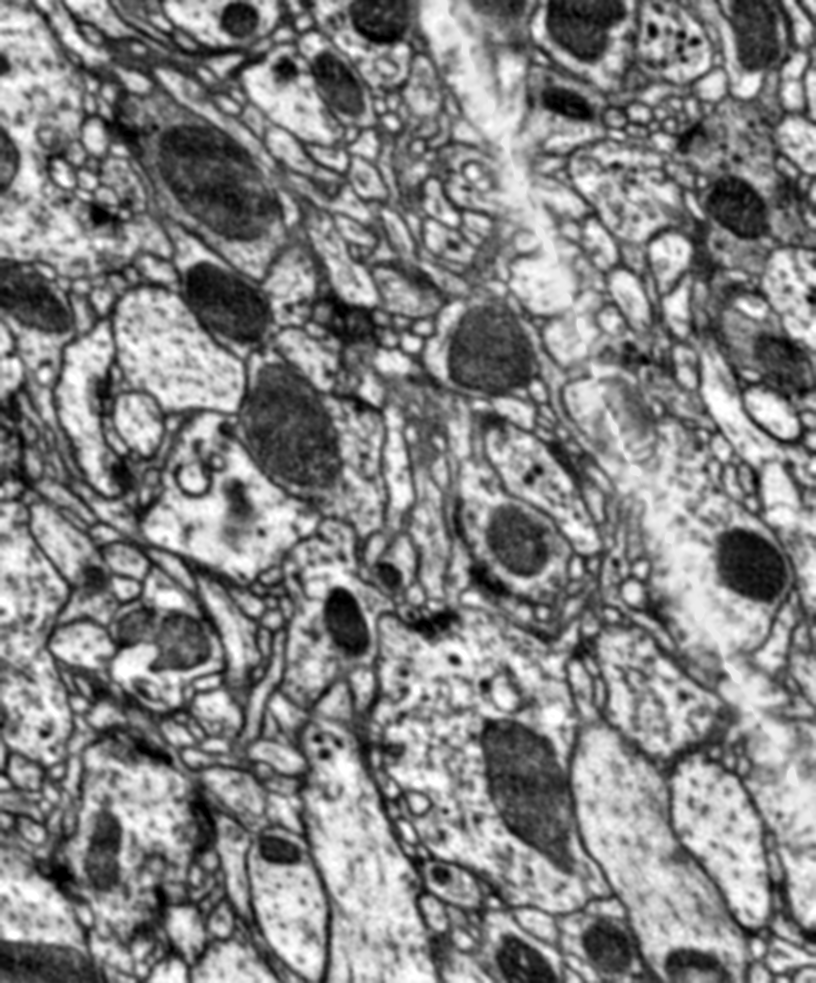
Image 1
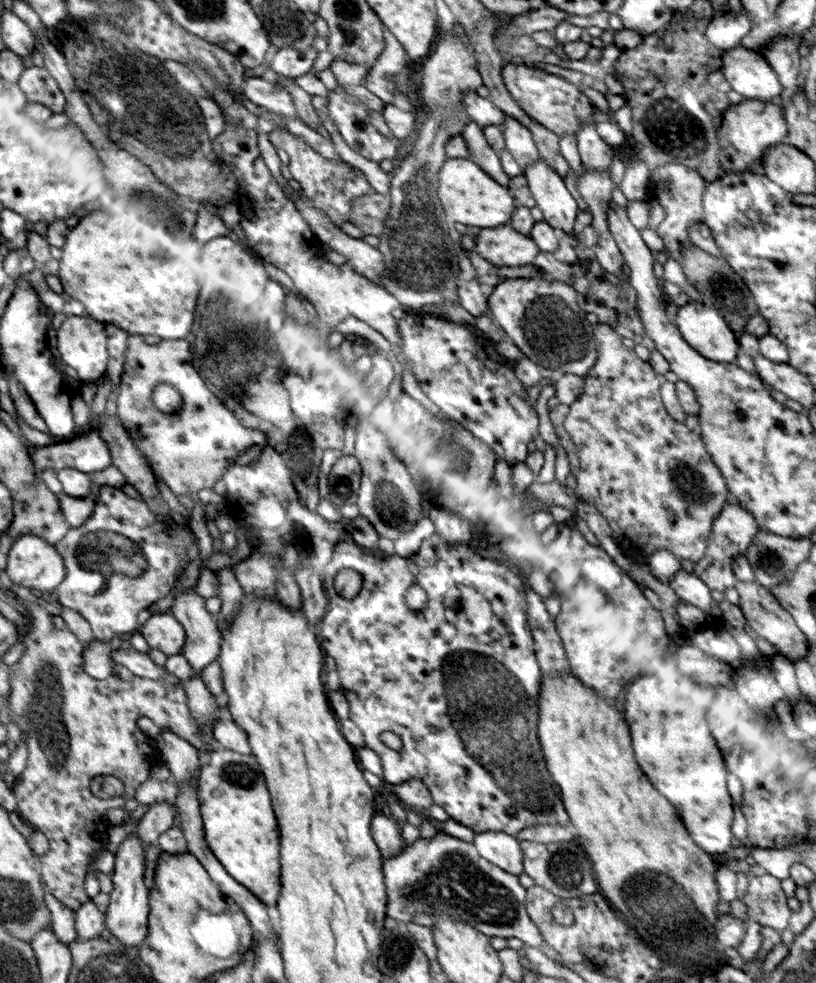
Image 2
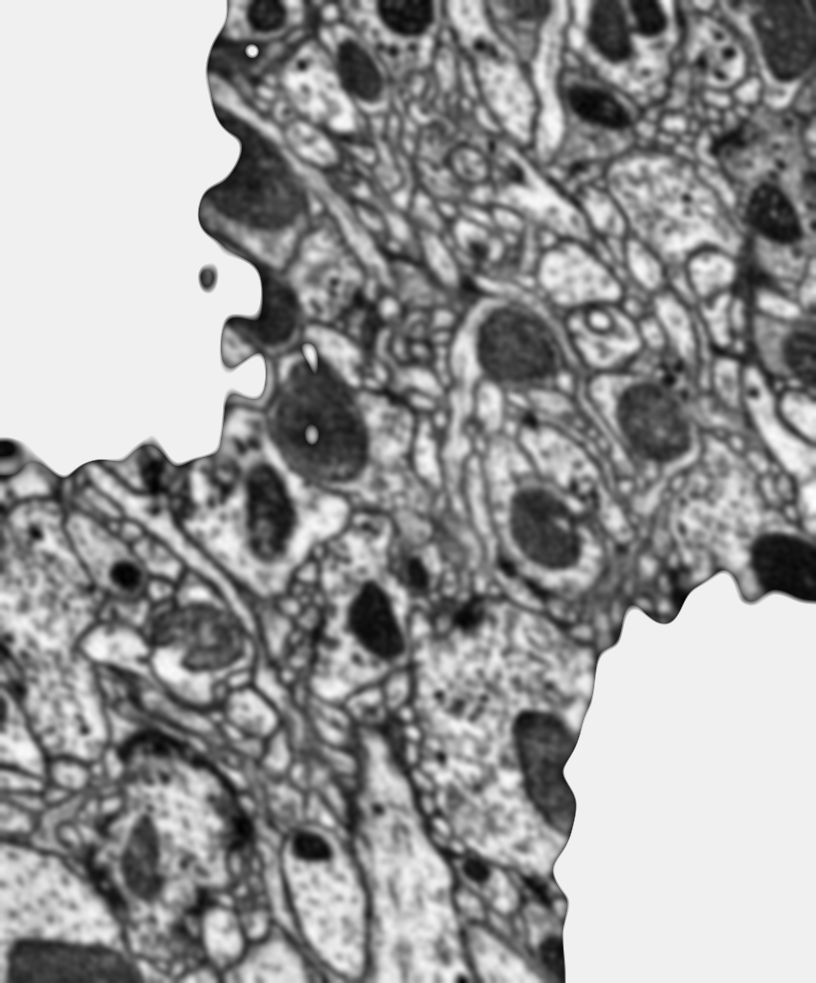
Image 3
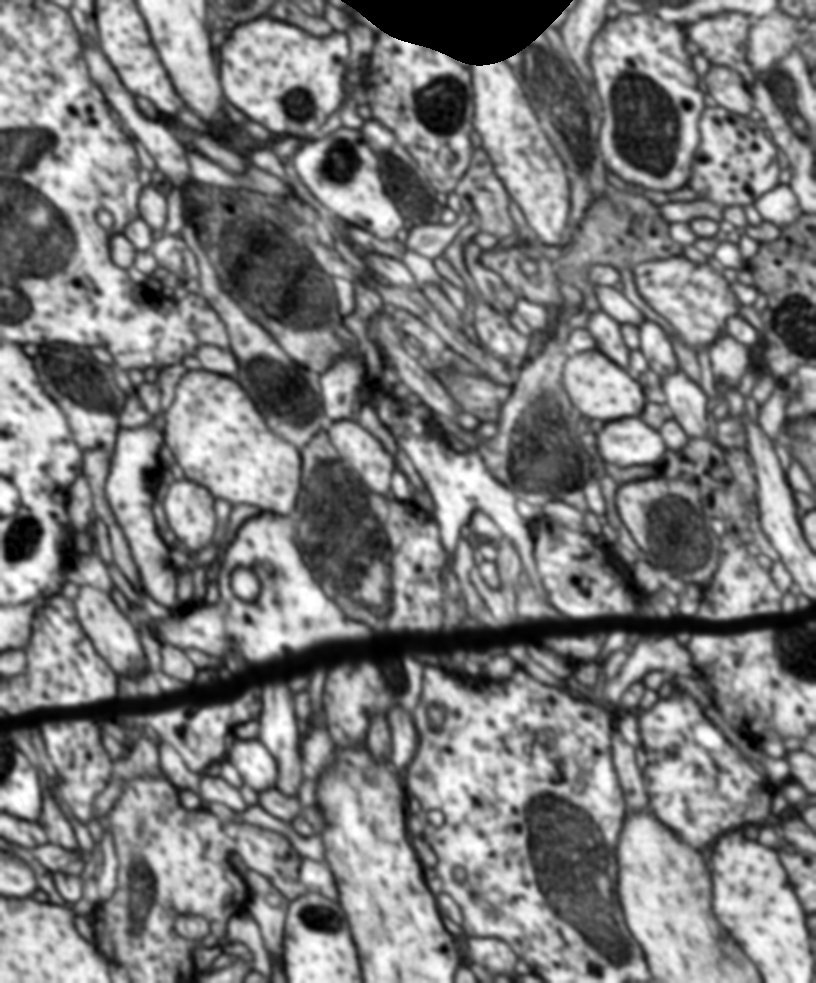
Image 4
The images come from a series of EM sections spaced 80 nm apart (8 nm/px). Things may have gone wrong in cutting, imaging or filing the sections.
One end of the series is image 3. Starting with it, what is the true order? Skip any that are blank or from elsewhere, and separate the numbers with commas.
3, 1, 4, 2

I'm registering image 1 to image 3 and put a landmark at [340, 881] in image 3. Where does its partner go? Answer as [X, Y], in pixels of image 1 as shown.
[306, 886]

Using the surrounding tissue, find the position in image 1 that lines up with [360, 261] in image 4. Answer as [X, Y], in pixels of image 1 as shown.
[302, 174]

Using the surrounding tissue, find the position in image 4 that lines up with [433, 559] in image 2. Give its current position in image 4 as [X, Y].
[523, 696]

